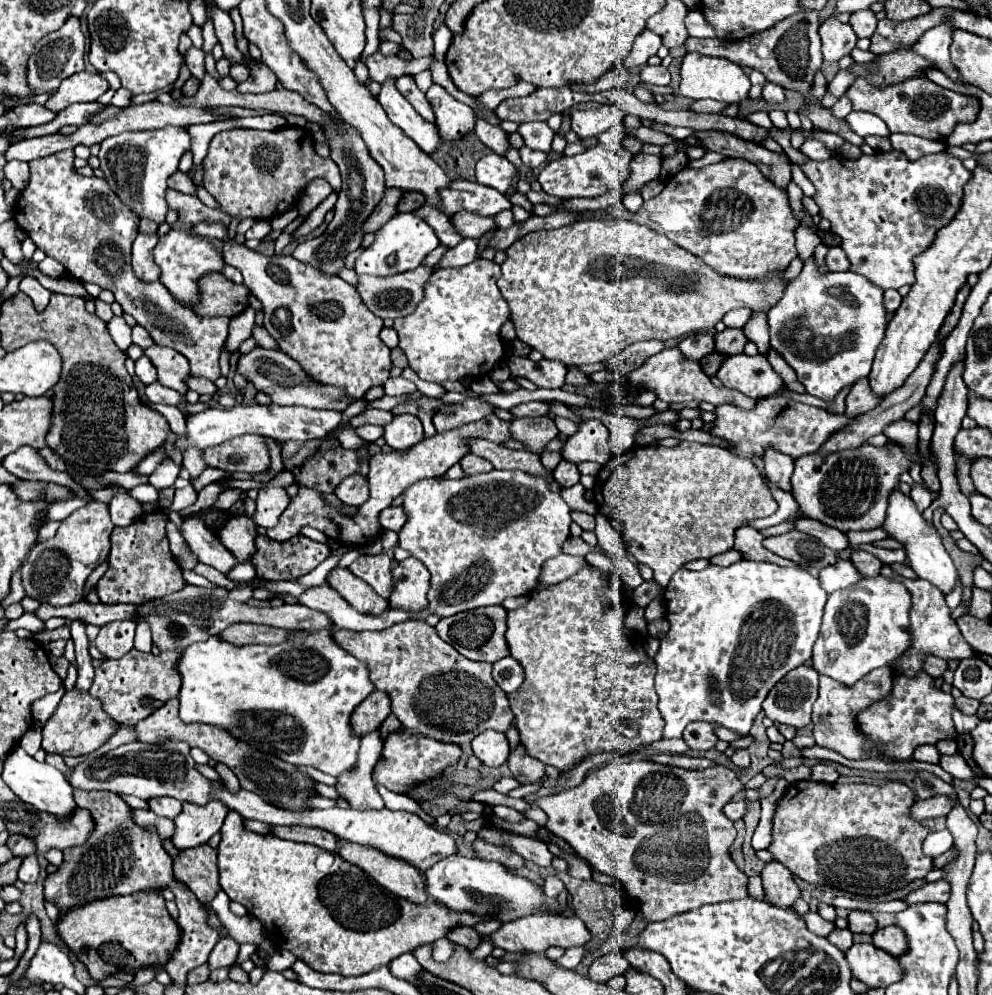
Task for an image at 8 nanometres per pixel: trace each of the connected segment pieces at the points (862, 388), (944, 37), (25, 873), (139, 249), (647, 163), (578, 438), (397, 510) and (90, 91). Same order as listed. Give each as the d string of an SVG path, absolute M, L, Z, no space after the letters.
M860 379L852 385L848 397L846 397L846 415L848 417L856 417L860 413L870 411L874 405L878 405L880 399L874 399L874 393L870 391L866 379Z
M942 23L938 27L932 27L930 31L926 31L914 45L912 51L920 57L924 57L926 61L932 63L932 67L936 67L938 71L942 71L948 79L952 79L958 85L966 85L962 75L958 73L958 69L952 65L952 59L948 55L948 47L952 43L950 39L950 31L952 27Z
M28 855L28 857L22 859L18 879L24 881L24 883L34 883L38 879L38 859L36 859L36 855Z
M138 233L132 245L132 269L140 281L152 283L160 279L160 267L154 263L154 257L152 257L156 243L158 243L158 235Z
M644 153L634 155L630 163L630 177L622 183L624 195L640 193L640 189L646 183L660 179L660 169L662 169L662 159L658 155L644 155Z
M584 419L578 431L566 439L562 455L572 463L594 461L606 465L612 457L608 427L600 419Z
M388 507L380 513L378 517L380 525L384 529L392 529L392 531L400 531L400 527L406 523L406 515L402 511L402 507Z
M82 71L64 79L58 91L46 101L46 109L60 113L72 103L90 103L96 101L108 89L108 81L102 79L98 73Z

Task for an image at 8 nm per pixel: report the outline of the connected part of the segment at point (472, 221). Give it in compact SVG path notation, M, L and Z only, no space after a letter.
M460 211L452 215L452 225L456 227L460 237L482 237L486 231L496 229L496 223L492 217L482 217L470 211Z

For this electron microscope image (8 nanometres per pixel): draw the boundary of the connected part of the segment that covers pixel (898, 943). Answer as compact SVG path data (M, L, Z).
M882 927L872 935L872 945L892 953L892 955L900 955L900 951L906 951L906 935L902 935L902 931L898 931L898 927Z

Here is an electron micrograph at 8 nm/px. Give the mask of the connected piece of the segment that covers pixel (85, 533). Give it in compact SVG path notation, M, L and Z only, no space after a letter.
M90 501L82 509L74 511L68 519L64 519L56 531L56 535L48 541L34 545L26 563L22 565L22 587L28 597L38 599L42 605L62 607L72 605L84 599L84 583L88 575L108 559L110 553L110 533L114 531L114 523L110 521L108 505L100 501Z

